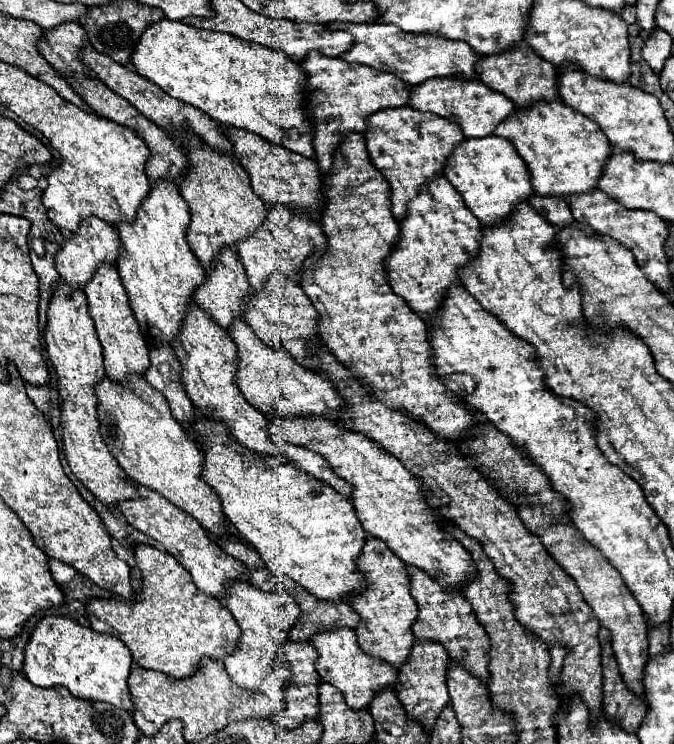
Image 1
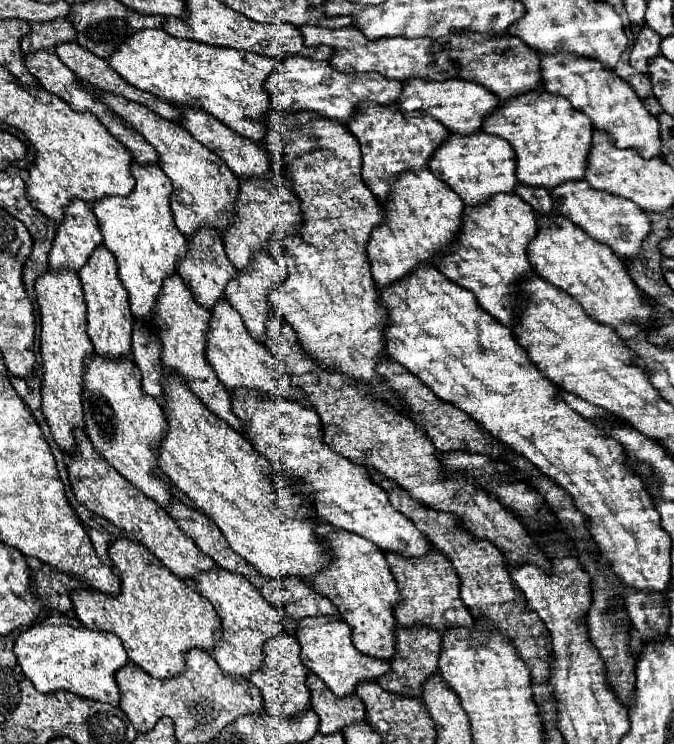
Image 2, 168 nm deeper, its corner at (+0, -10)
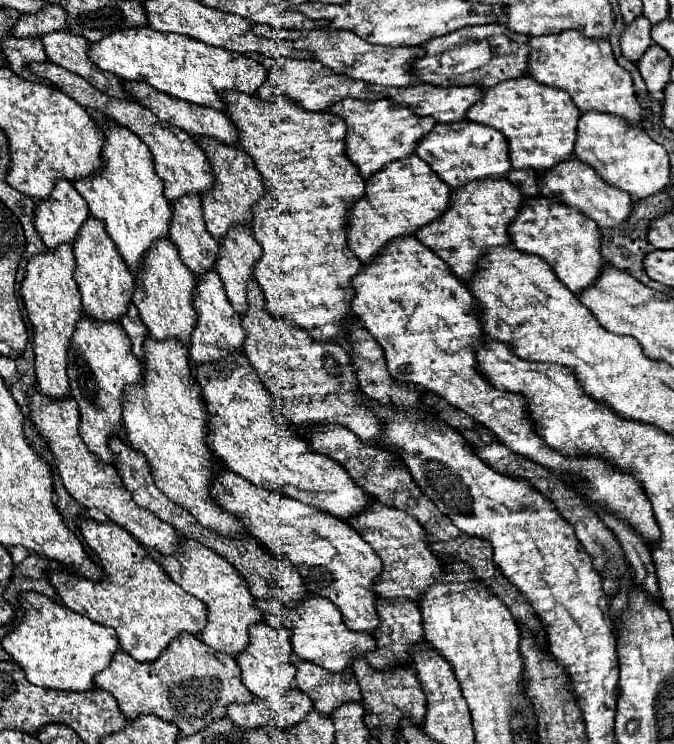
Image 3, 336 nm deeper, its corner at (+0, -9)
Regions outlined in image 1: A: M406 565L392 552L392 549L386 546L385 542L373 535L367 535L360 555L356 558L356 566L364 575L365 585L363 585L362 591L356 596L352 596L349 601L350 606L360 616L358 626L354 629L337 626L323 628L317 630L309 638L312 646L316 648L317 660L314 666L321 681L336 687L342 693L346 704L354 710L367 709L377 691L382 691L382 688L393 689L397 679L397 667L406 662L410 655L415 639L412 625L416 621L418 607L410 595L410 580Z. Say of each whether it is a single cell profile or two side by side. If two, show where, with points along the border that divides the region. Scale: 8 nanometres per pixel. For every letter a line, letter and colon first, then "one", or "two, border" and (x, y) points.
A: two, border (354, 629), (356, 641), (365, 653), (379, 657), (396, 667)

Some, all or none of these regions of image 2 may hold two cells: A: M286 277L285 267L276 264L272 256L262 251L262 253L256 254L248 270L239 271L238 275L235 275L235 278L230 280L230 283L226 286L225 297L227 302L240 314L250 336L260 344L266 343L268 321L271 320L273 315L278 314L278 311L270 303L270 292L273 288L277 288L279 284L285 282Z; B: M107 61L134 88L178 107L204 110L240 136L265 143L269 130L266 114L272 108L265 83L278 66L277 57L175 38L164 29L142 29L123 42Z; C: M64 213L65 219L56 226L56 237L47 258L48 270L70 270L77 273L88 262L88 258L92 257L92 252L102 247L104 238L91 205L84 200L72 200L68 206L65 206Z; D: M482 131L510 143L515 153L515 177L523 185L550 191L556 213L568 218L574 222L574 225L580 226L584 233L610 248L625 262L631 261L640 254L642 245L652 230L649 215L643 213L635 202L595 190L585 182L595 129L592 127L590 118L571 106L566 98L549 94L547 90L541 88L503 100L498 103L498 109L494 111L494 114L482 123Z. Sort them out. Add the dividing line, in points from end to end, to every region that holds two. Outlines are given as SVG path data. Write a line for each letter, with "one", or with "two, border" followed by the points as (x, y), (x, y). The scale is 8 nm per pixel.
A: one
B: one
C: one
D: two, border (584, 180), (565, 181), (550, 191)

